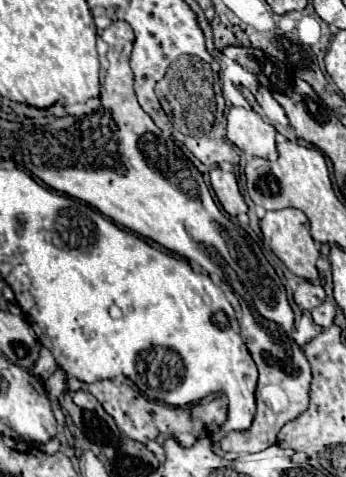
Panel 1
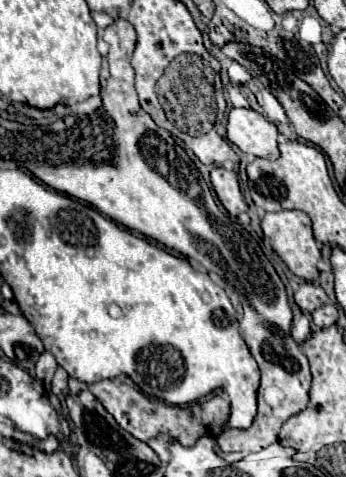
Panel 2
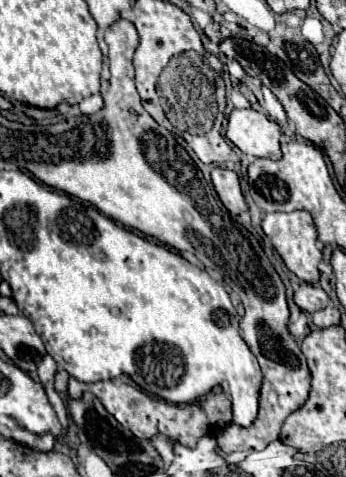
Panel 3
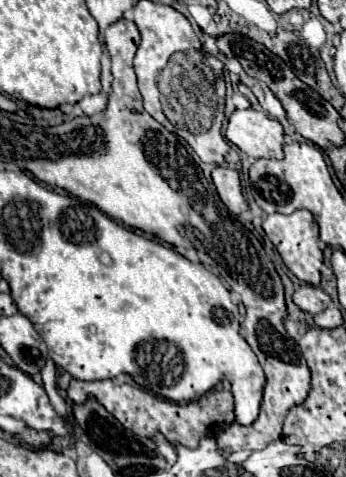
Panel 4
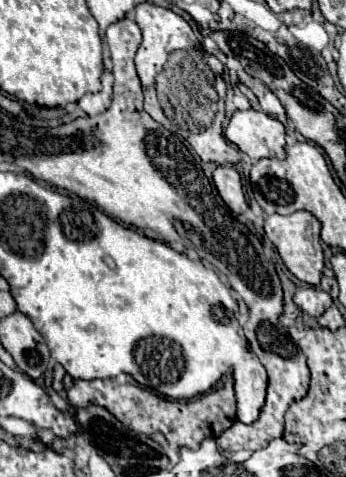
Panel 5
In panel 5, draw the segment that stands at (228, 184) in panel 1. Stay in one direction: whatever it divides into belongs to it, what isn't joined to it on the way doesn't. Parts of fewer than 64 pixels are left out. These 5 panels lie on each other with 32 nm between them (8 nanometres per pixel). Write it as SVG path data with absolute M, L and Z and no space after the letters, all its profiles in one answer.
M218 166L214 170L212 178L214 178L214 184L216 184L220 198L234 214L242 214L248 210L248 204L246 204L244 192L242 192L240 174L232 166Z

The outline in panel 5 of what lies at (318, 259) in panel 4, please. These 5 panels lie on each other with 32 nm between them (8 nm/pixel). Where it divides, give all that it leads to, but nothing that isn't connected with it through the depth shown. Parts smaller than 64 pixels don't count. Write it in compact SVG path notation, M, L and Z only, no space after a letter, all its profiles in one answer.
M300 210L290 216L272 214L264 220L264 232L276 246L286 268L298 280L312 284L312 286L320 286L320 276L322 276L322 266L324 266L324 254L322 254L322 246L320 246L320 222L310 212Z

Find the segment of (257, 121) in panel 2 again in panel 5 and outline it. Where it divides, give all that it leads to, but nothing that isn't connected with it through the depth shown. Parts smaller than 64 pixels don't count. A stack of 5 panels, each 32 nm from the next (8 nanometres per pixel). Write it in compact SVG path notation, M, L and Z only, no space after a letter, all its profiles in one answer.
M236 110L228 122L226 138L252 160L284 158L284 126L258 110Z

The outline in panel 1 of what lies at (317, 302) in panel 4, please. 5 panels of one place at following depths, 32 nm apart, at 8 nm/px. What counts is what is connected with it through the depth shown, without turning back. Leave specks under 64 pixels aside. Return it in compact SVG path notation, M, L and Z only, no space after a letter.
M302 280L298 284L298 288L294 290L294 302L304 310L312 310L312 308L320 306L324 300L326 300L326 294L320 284L312 284L308 280Z

